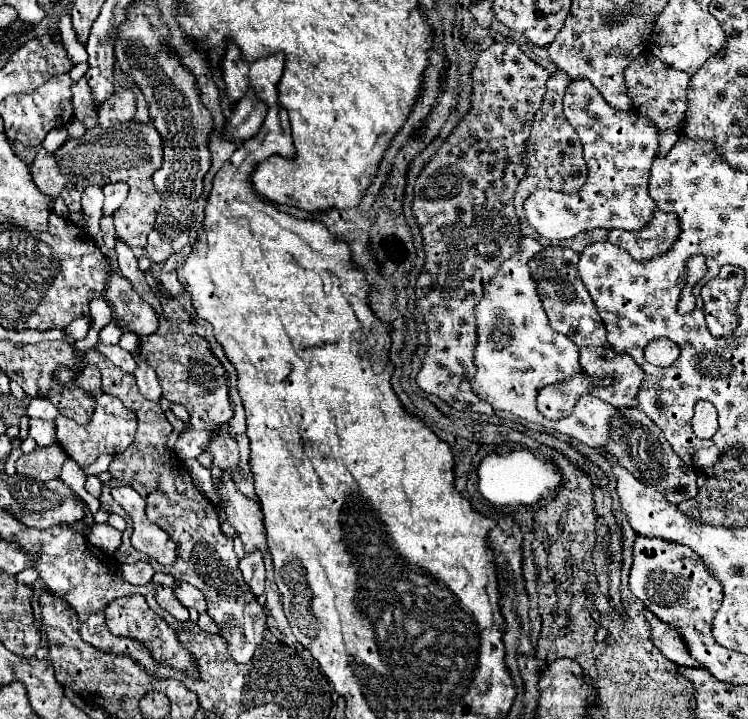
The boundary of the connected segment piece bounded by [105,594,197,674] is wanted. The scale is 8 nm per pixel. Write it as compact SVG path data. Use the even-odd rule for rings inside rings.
M135 594L135 596L125 596L125 598L117 598L113 600L107 610L105 610L105 620L107 620L107 626L109 630L117 636L117 634L123 634L123 636L133 636L141 642L147 644L149 650L153 650L153 658L155 660L161 660L161 662L167 662L169 666L173 668L179 668L179 670L185 670L187 674L197 674L195 672L195 664L189 656L189 652L185 652L185 648L181 648L179 640L177 640L177 634L173 632L173 628L169 628L169 624L159 616L155 614L143 596Z

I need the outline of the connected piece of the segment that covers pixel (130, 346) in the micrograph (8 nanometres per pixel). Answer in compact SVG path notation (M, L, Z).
M125 332L125 334L121 336L121 340L119 340L119 346L135 356L137 350L139 350L139 336L137 336L135 332Z

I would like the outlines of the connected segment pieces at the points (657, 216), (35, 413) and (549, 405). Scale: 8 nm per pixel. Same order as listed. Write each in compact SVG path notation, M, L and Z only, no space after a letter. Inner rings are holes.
M657 210L645 230L609 230L609 242L627 250L635 260L651 260L671 250L679 234L681 228L677 216L661 214Z
M35 396L35 398L31 398L31 402L27 406L27 414L31 418L43 418L43 420L53 422L55 416L59 414L59 410L47 396Z
M585 372L573 374L569 380L549 384L537 394L537 408L549 420L561 420L569 416L583 394L589 394L593 388L607 388L613 384L613 378L605 376L587 376Z

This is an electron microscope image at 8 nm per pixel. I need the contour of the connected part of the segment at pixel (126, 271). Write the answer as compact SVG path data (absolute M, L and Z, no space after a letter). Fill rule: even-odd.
M117 238L115 252L117 252L117 262L119 262L119 272L121 272L125 278L129 278L129 280L133 282L135 290L139 292L139 296L145 298L147 304L151 304L151 306L155 308L155 312L161 314L161 306L157 306L159 300L157 300L157 296L153 294L153 290L149 288L149 284L147 284L143 272L139 270L139 266L137 266L137 258L135 258L133 250L131 250L123 240Z

